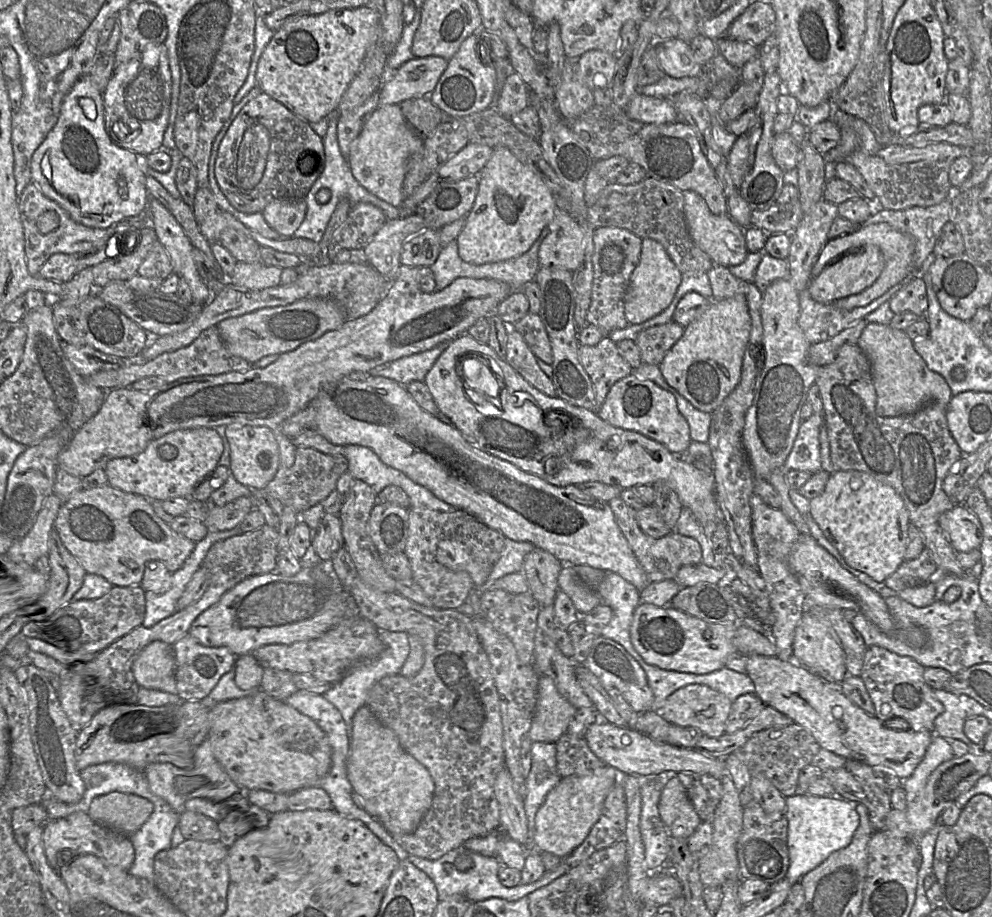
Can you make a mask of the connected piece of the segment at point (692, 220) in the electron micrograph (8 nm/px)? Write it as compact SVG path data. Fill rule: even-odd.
M683 191L683 198L685 219L689 234L694 243L716 265L730 267L743 263L748 254L744 229L738 226L727 214L713 214L705 200L696 192Z

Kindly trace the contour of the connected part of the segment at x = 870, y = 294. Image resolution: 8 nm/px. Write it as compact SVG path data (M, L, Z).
M878 223L861 225L858 230L853 233L828 240L820 251L820 254L818 255L812 267L812 279L816 278L822 272L822 270L829 265L829 262L834 258L838 257L840 254L844 254L847 250L851 248L856 248L868 244L875 245L881 250L885 258L884 269L881 272L880 276L877 278L877 280L870 287L866 288L859 294L844 297L832 303L838 309L852 310L856 307L863 307L868 305L873 300L882 296L891 287L905 281L905 279L907 279L908 275L913 270L913 259L915 252L914 239L910 235L894 229L887 223Z

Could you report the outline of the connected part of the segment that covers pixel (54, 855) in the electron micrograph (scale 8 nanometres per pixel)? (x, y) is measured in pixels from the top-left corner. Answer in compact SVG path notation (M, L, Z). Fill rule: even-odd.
M74 812L66 817L48 821L44 825L42 839L47 861L56 871L85 854L95 855L127 872L134 861L134 848L127 836L96 823L84 812Z

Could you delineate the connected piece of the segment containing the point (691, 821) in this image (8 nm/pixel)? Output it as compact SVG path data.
M677 775L665 782L658 810L672 838L687 840L702 822Z

